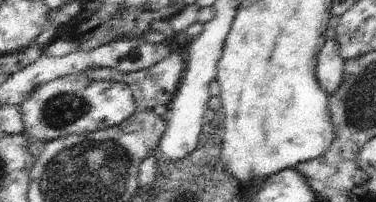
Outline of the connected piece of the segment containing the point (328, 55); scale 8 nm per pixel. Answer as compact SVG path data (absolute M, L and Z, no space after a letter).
M330 39L327 42L319 60L318 78L325 91L331 96L341 87L341 84L345 80L345 61L334 39Z

